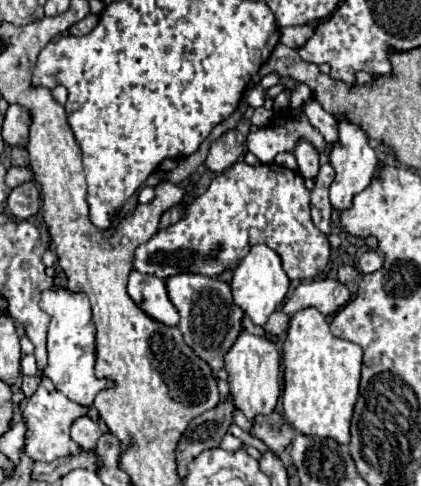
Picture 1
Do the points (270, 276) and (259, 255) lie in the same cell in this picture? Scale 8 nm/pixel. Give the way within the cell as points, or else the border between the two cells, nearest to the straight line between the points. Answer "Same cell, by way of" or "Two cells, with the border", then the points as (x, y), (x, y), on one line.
Same cell, by way of (263, 266)

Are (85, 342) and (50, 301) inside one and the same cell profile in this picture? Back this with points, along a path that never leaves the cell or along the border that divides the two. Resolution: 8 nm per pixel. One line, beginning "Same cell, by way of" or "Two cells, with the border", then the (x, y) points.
Same cell, by way of (78, 338)

